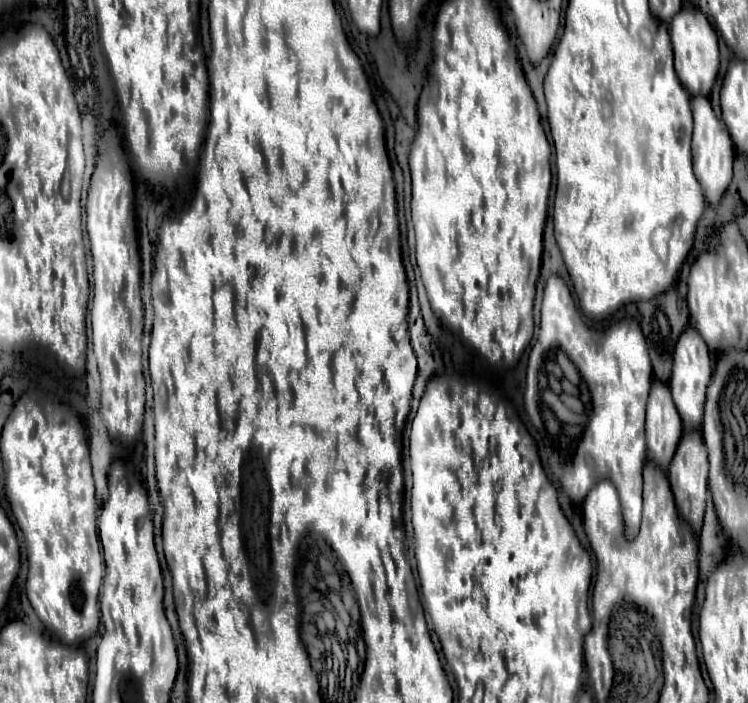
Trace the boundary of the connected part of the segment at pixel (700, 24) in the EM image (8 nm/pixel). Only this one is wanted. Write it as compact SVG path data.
M684 6L682 14L678 14L678 18L674 18L674 22L670 24L670 38L674 48L674 68L682 88L690 96L708 96L720 72L718 36L712 30L708 18L700 10L686 10Z

